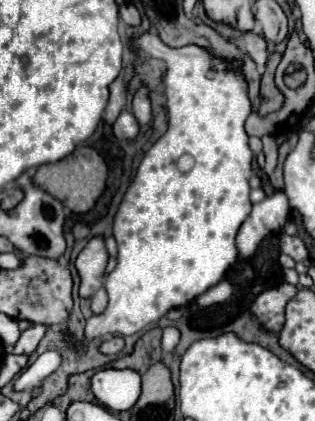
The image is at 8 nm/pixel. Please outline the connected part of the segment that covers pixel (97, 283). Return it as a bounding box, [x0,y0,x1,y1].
[76,237,108,297]

